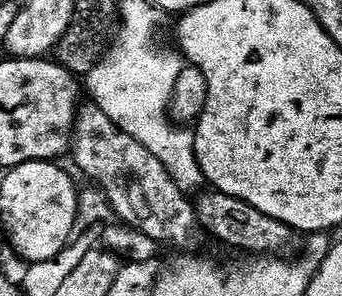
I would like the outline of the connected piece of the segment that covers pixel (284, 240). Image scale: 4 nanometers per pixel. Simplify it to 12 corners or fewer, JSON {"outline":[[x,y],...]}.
{"outline":[[205,189],[198,224],[254,256],[281,257],[293,228],[231,193]]}

